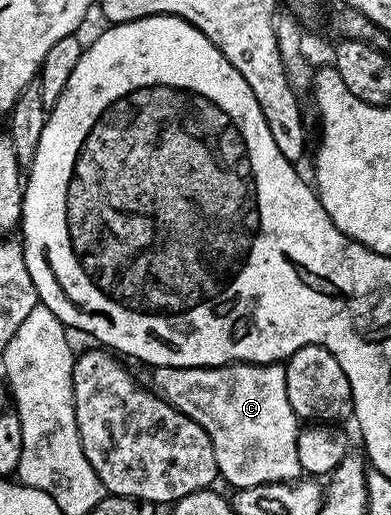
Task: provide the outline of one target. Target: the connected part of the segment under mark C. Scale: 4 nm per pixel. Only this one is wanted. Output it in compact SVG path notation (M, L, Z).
M237 362L231 366L157 366L151 371L151 389L155 390L165 402L171 404L178 412L190 416L210 436L214 444L214 460L220 469L219 477L224 479L233 488L241 486L257 486L258 484L270 484L271 482L294 482L301 477L300 461L298 460L298 436L302 426L287 400L287 372L285 367L278 362L271 362L265 366L253 366L251 362Z

